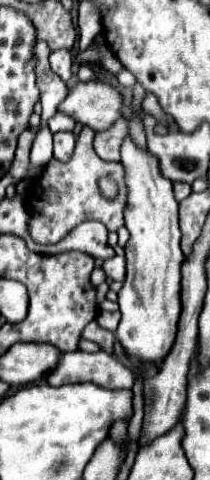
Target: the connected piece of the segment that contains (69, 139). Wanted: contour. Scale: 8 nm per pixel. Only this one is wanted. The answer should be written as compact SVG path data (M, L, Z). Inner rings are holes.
M56 133L54 135L54 157L60 161L68 161L74 151L76 137L74 133Z

